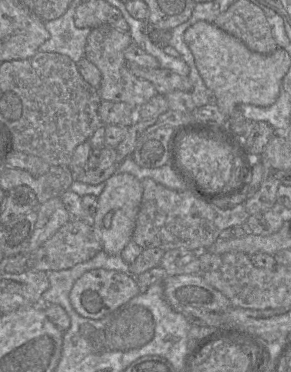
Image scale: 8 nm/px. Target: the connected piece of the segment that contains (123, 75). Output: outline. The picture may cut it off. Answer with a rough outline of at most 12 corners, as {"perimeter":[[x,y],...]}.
{"perimeter":[[91,30],[85,57],[101,71],[102,101],[137,109],[158,94],[132,74],[130,33]]}

